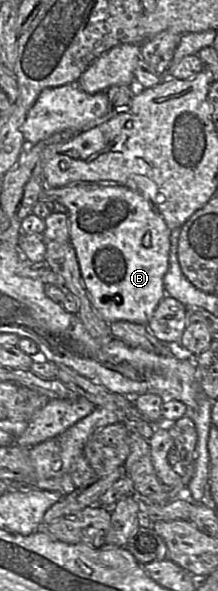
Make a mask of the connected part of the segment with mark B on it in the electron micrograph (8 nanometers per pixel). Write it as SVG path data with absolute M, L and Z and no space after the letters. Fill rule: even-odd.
M77 183L59 188L47 188L45 186L39 196L39 200L61 203L67 208L67 216L69 219L69 243L75 249L83 282L89 293L91 304L99 316L107 323L124 320L146 325L159 302L166 296L163 278L169 268L171 243L171 229L167 226L165 220L156 209L154 202L147 200L142 193L137 190L131 190L126 186L118 184L102 183Z

